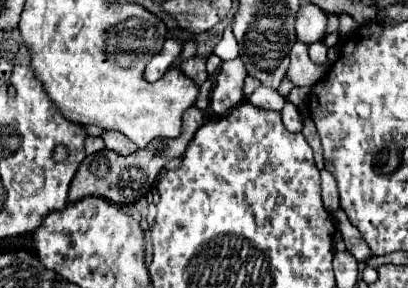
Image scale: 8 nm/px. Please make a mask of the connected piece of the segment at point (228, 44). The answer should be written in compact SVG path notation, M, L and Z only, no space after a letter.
M232 23L224 29L224 35L222 35L222 41L216 45L214 53L220 57L220 59L234 59L238 57L238 43L234 41L234 33L232 33Z

